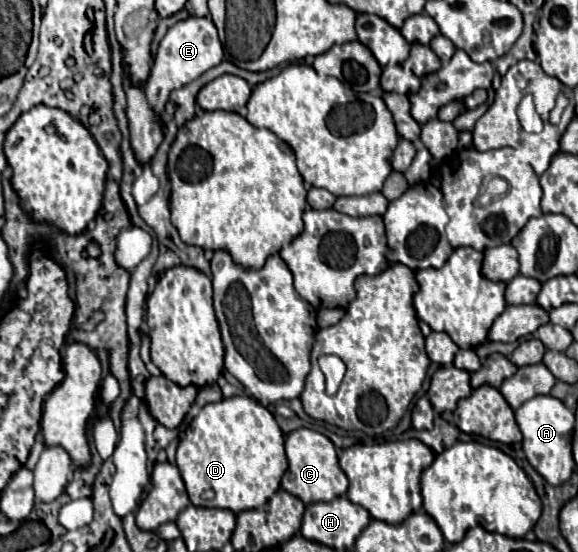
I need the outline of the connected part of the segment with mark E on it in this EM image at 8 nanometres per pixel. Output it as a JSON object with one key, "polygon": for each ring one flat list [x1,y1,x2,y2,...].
{"polygon":[[187,17,183,21,177,21,167,35,159,41,159,49,155,55,155,65,151,69,151,79,147,79,147,99,153,109,159,113,165,107,165,101,173,89,179,89,187,85,189,81,203,75,207,69,219,65,223,61,223,45,217,35,215,23,211,23,211,17]]}

